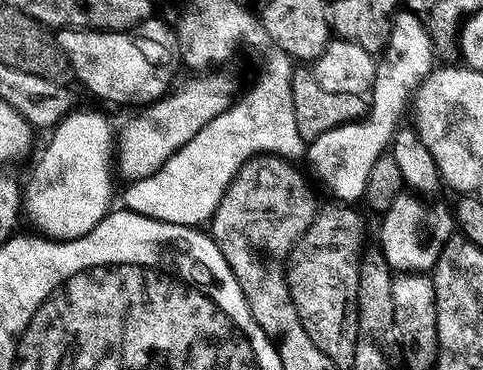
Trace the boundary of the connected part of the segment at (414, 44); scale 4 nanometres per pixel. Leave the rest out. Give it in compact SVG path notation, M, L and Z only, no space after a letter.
M409 27L400 28L378 60L376 81L369 99L373 105L368 119L355 119L351 124L333 128L310 142L309 165L338 204L355 205L364 198L372 168L390 150L395 134L404 124L408 105L410 108L417 90L437 67L439 53L431 53L435 46L429 45L432 40L423 33L411 37Z

